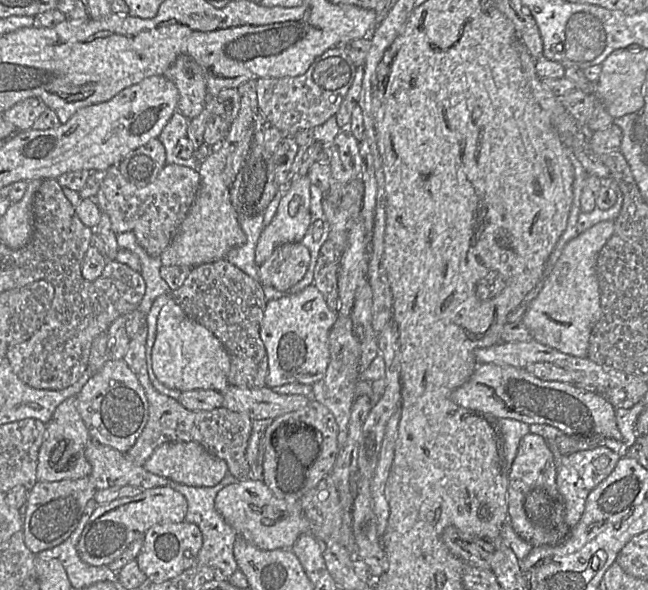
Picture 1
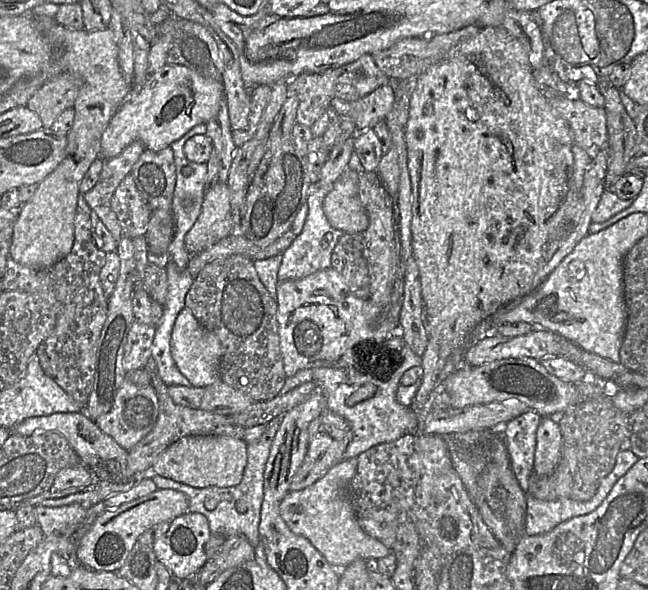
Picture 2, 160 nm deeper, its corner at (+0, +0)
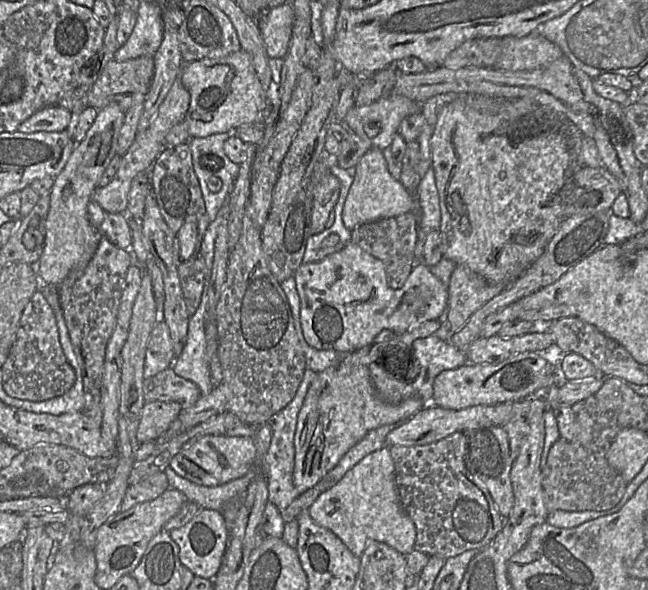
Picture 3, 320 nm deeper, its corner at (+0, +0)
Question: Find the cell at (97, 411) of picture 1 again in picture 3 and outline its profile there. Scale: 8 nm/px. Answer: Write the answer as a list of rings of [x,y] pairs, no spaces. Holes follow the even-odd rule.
[[[149,401],[142,408],[137,440],[140,443],[163,436],[183,410],[182,405],[172,401]]]

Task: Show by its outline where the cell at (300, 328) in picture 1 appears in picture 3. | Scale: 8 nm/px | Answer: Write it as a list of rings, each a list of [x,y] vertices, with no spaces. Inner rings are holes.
[[[352,242],[320,261],[303,263],[293,278],[300,297],[301,334],[310,346],[321,350],[355,352],[374,342],[384,330],[403,333],[426,321],[441,321],[448,306],[447,286],[434,275],[429,265],[416,261],[404,285],[394,289],[387,282],[385,264]]]

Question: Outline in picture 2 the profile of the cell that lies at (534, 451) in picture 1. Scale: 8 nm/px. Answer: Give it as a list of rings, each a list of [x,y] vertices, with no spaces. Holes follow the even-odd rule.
[[[549,416],[544,417],[536,432],[536,449],[533,473],[547,477],[553,473],[560,462],[562,434],[559,423]]]

